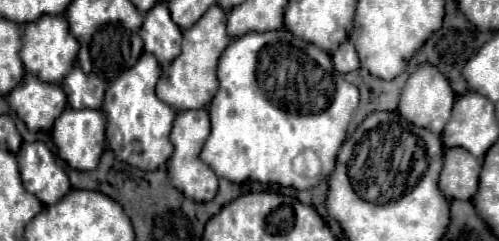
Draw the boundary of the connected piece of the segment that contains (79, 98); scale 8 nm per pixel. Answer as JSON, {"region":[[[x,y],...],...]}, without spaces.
{"region":[[[75,66],[61,82],[61,88],[67,94],[67,104],[75,110],[101,108],[105,86],[105,80],[97,78],[95,74],[85,74],[79,66]]]}

